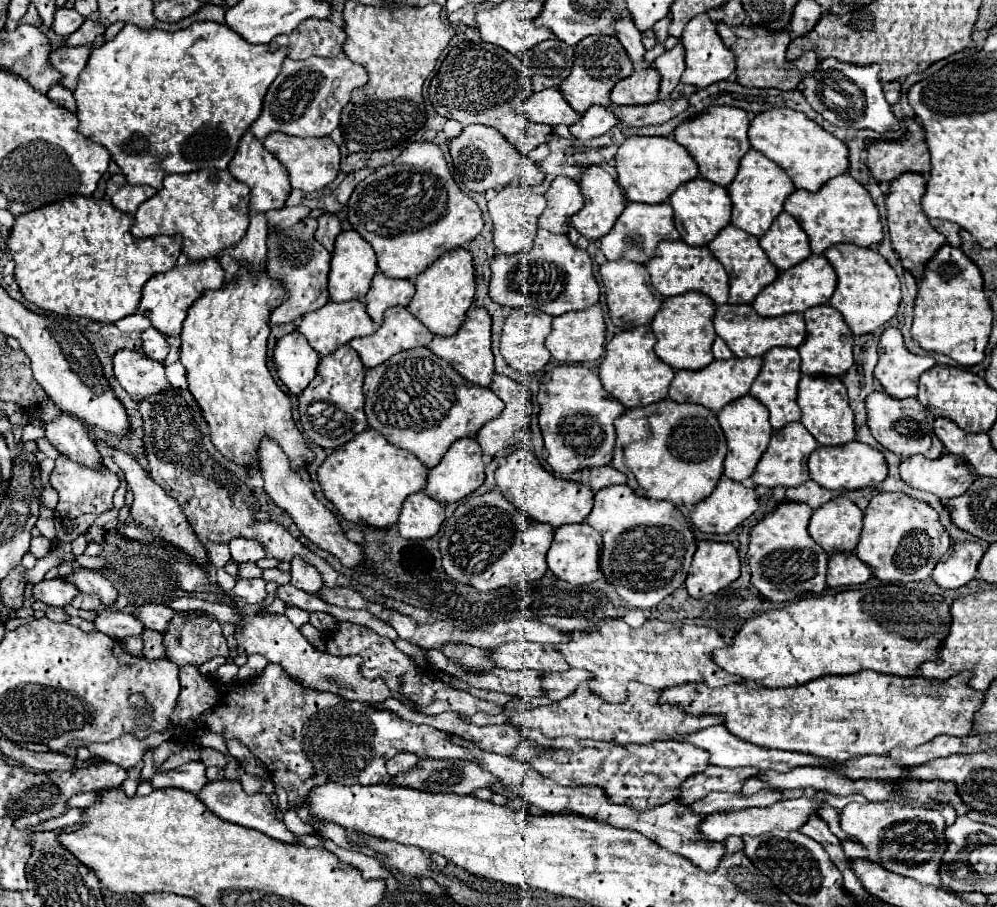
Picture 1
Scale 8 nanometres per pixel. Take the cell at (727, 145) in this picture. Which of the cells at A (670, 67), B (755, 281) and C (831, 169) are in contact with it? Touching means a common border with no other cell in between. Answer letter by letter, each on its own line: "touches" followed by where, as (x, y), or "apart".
A: apart
B: apart
C: touches (747, 133)

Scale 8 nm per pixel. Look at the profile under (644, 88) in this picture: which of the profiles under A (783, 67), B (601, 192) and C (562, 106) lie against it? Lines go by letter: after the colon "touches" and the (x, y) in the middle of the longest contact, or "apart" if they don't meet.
A: apart
B: apart
C: apart

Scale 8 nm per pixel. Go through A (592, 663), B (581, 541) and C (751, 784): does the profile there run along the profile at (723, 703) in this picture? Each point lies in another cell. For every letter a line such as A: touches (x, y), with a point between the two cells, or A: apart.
A: touches (700, 683)
B: apart
C: apart

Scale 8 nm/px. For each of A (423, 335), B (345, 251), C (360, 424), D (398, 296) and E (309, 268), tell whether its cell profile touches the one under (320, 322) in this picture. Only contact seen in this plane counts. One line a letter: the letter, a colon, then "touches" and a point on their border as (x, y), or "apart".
A: touches (362, 336)
B: touches (347, 300)
C: touches (335, 350)
D: touches (369, 316)
E: touches (312, 310)

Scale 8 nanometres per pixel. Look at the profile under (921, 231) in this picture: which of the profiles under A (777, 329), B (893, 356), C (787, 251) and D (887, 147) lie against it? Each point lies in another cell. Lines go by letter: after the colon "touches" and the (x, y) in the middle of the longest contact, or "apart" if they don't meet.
A: apart
B: apart
C: apart
D: touches (909, 172)

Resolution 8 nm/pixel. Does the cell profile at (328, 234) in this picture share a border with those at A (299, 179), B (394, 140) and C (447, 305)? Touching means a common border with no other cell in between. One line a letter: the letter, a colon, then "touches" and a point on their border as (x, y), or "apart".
A: apart
B: apart
C: apart

